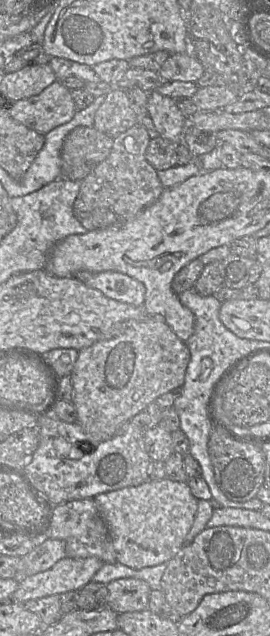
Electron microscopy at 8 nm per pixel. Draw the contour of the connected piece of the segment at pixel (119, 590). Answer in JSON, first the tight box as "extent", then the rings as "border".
{"extent":[106,578,149,614],"border":[[[121,578],[106,584],[106,606],[117,614],[148,609],[149,585],[136,578]]]}

